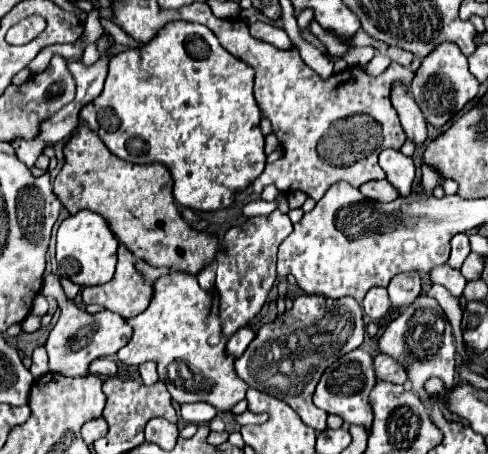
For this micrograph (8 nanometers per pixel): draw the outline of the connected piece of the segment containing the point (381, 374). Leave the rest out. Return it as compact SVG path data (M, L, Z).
M383 354L375 356L373 358L373 368L375 368L377 380L387 380L391 384L405 384L407 382L407 376L405 376L403 366L397 364L389 356L383 356Z

